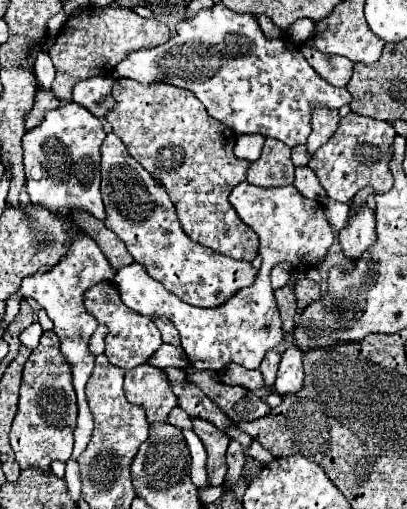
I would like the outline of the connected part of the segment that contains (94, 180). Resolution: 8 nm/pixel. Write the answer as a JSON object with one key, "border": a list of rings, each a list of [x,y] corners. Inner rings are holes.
{"border":[[[76,102],[62,104],[54,112],[48,112],[44,116],[44,122],[38,128],[26,132],[26,136],[22,138],[26,190],[30,202],[44,206],[48,212],[54,212],[54,216],[64,218],[65,222],[74,223],[71,213],[74,210],[85,210],[98,220],[104,220],[104,204],[100,196],[100,144],[105,137],[102,121]]]}

